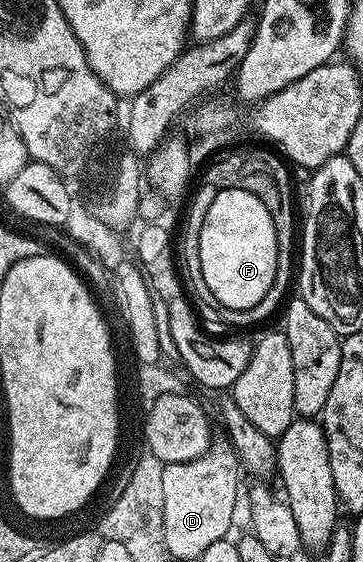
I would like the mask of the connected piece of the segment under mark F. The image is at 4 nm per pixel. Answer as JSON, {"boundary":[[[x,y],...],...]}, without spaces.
{"boundary":[[[236,188],[218,189],[216,198],[206,211],[199,235],[199,257],[201,258],[201,274],[205,278],[205,286],[217,298],[220,306],[229,306],[229,310],[249,310],[256,306],[269,294],[277,274],[277,230],[273,230],[273,218],[268,204],[261,202],[257,194],[249,194],[249,190]]]}

